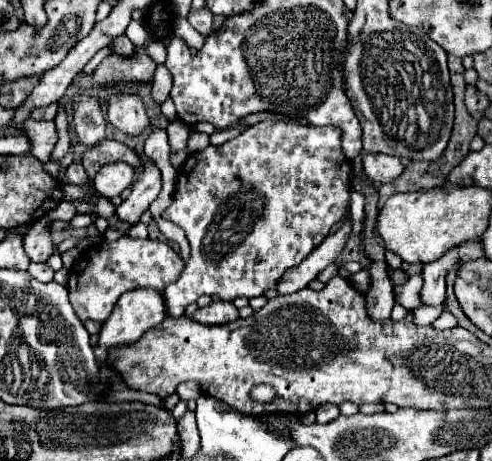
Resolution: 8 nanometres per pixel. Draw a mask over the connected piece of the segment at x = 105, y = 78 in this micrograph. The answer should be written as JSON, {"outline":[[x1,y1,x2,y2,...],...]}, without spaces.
{"outline":[[136,48,136,54,132,58,124,58,118,54,104,58,102,64,94,70,94,80,98,84,116,84,120,80,148,82,152,80,154,68,154,60,142,48]]}

